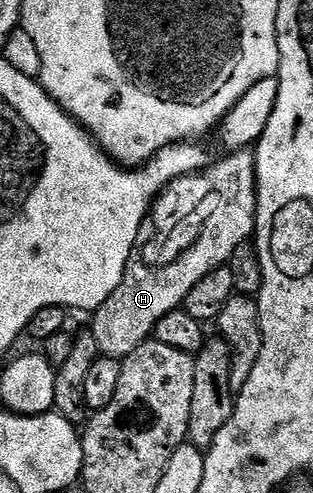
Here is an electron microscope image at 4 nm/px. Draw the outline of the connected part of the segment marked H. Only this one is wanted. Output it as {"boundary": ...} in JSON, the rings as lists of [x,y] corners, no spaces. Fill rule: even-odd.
{"boundary":[[[248,148],[231,151],[227,156],[229,158],[222,159],[210,170],[211,174],[218,176],[220,202],[216,205],[216,215],[204,229],[204,238],[196,242],[196,250],[188,250],[188,254],[156,266],[149,266],[140,256],[133,256],[122,276],[122,284],[118,284],[110,300],[106,300],[106,304],[99,306],[91,315],[90,333],[101,355],[123,360],[133,354],[143,342],[153,337],[158,320],[162,320],[166,312],[183,307],[186,296],[190,296],[190,288],[194,288],[206,272],[228,265],[234,256],[234,248],[245,245],[253,237],[256,228],[256,156]]]}

